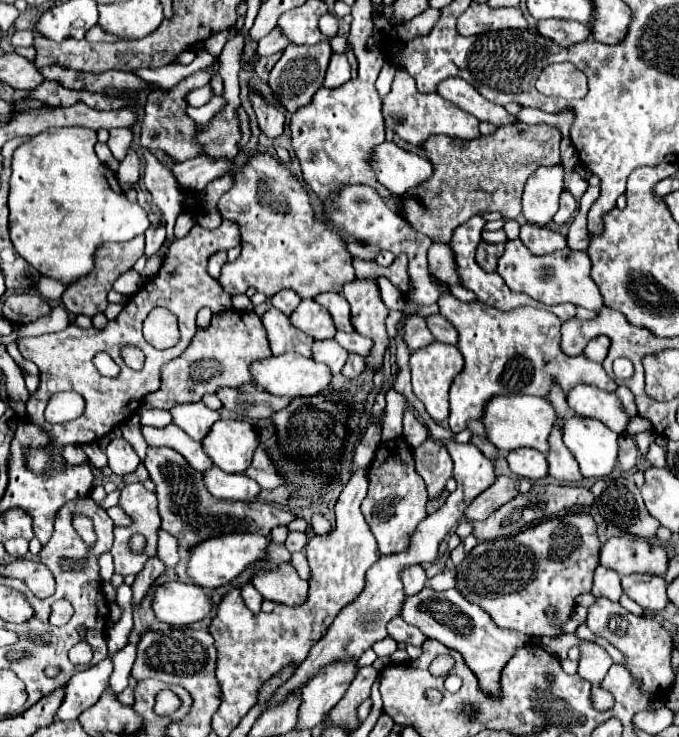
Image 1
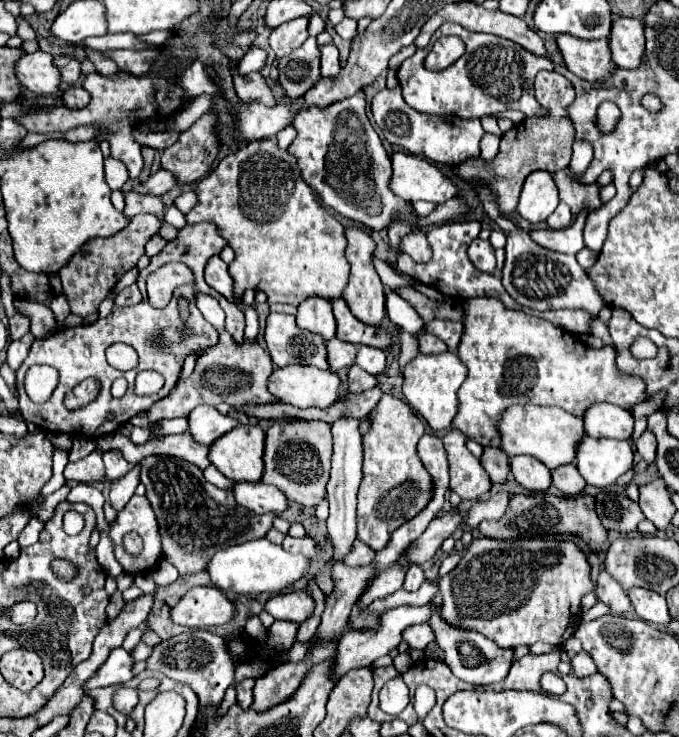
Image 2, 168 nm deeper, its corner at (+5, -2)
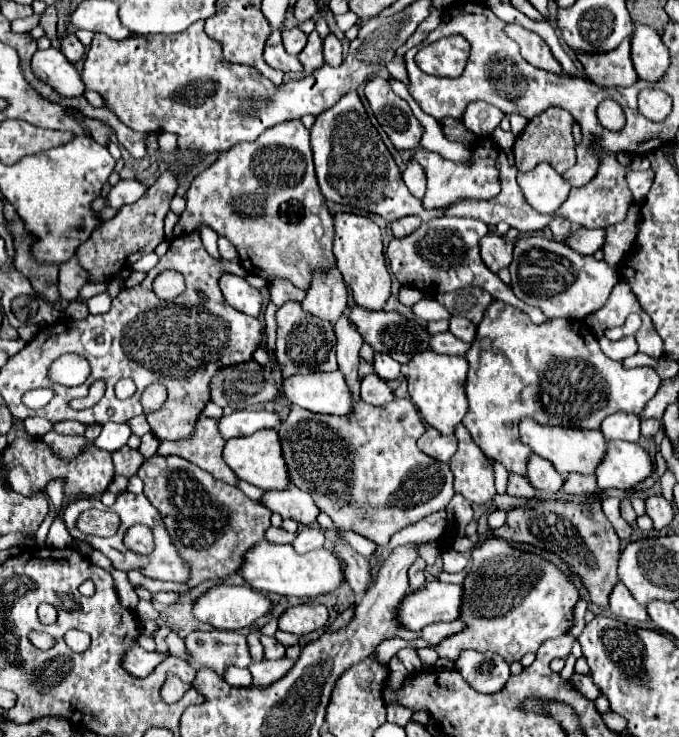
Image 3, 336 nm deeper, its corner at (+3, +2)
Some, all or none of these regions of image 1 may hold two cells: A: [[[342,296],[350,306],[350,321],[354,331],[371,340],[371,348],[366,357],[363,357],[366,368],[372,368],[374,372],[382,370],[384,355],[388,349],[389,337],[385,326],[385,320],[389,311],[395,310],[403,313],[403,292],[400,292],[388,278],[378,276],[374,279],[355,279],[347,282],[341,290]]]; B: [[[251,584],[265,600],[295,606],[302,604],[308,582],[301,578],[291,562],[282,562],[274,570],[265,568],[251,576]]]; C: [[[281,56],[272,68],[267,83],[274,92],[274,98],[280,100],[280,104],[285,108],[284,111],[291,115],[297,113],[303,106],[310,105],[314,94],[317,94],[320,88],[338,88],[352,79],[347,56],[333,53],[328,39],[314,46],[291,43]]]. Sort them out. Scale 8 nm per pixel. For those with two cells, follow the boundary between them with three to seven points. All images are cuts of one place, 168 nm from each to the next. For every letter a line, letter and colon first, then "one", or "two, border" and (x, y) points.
A: two, border (374, 279), (379, 298), (389, 310)
B: one
C: two, border (333, 53), (329, 58), (322, 83), (323, 86)

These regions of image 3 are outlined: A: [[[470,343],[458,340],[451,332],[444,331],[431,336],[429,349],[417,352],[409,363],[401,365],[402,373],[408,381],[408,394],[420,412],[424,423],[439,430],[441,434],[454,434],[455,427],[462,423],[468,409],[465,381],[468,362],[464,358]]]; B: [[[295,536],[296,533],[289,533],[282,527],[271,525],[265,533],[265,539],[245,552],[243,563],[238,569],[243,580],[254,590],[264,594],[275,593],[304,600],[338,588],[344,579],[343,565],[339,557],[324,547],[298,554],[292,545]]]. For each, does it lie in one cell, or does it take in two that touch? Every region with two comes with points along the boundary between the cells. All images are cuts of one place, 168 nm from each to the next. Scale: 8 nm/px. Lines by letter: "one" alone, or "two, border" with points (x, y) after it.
A: two, border (429, 349), (438, 353), (464, 356)
B: two, border (265, 539), (277, 544), (291, 544)

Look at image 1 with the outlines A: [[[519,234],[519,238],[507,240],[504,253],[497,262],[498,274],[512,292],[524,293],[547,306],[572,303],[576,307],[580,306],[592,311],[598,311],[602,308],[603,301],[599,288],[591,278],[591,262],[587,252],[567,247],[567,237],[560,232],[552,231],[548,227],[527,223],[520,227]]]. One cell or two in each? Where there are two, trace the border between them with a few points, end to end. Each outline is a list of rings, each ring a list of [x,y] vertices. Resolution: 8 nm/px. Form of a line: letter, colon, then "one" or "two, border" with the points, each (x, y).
A: two, border (519, 238), (521, 243), (534, 254), (542, 255), (567, 247)

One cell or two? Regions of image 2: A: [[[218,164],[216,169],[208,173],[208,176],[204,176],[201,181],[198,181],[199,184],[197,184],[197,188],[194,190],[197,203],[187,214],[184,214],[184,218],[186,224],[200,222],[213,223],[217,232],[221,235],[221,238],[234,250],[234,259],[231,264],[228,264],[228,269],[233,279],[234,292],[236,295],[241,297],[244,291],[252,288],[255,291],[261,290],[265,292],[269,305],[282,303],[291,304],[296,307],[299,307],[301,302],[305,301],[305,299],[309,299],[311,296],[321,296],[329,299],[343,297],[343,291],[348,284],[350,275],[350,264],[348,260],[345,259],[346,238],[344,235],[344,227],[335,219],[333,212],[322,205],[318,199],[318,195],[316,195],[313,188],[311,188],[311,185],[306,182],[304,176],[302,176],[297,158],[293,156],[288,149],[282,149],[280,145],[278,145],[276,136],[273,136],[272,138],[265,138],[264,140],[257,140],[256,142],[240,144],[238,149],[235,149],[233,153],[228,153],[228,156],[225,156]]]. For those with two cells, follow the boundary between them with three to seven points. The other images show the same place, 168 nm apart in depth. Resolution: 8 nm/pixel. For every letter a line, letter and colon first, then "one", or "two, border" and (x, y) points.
A: one

